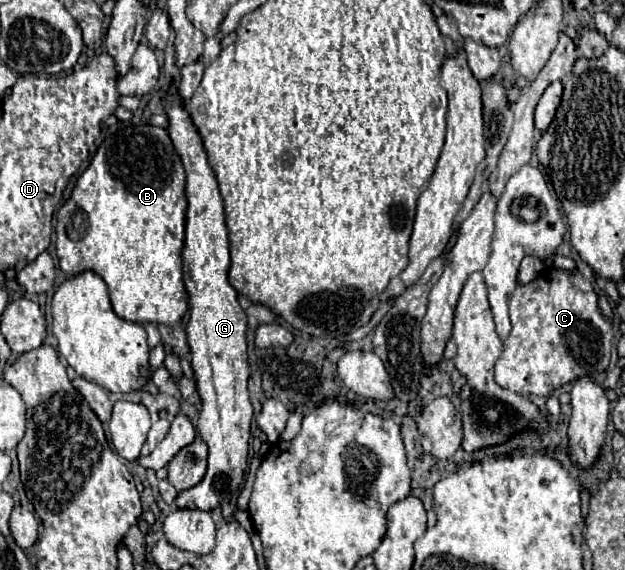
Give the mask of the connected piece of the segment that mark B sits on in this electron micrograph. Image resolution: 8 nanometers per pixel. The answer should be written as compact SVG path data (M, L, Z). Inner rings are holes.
M127 125L107 137L87 171L77 179L69 201L57 211L57 257L61 271L75 277L83 271L97 273L109 287L113 311L139 325L175 325L183 319L189 299L183 285L181 249L185 241L185 169L169 133L153 125Z

